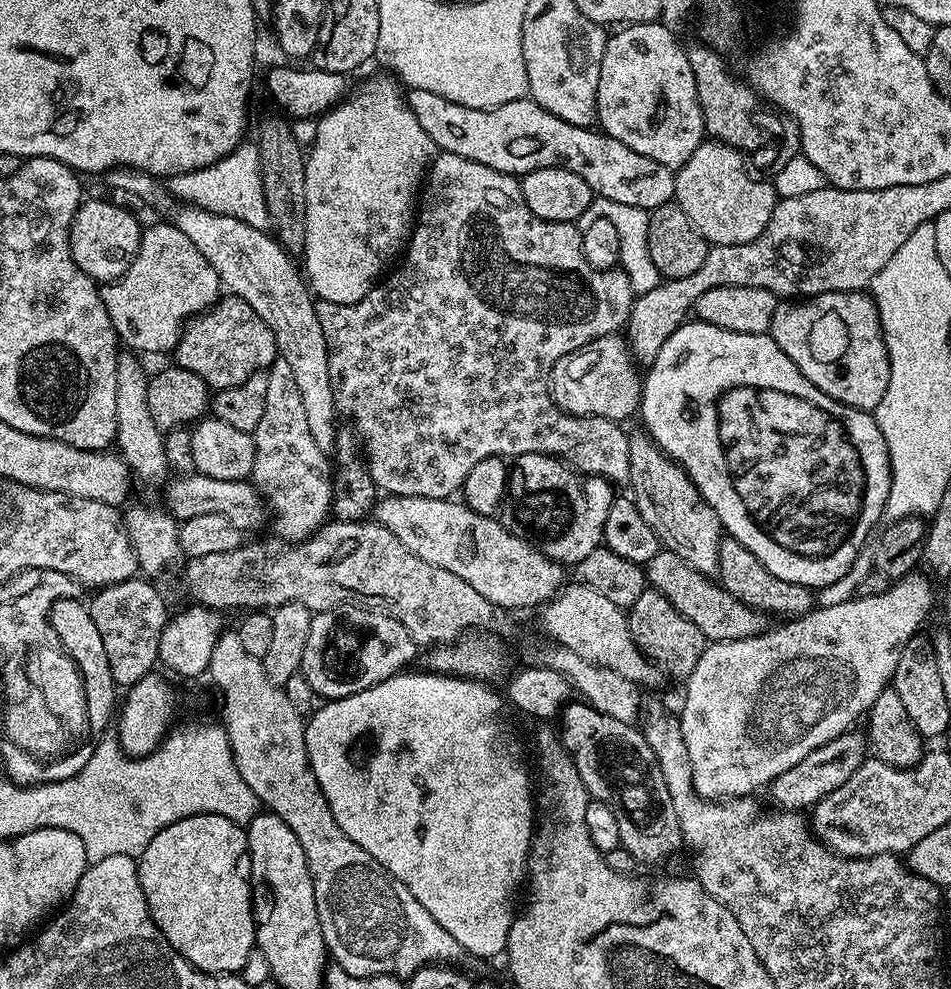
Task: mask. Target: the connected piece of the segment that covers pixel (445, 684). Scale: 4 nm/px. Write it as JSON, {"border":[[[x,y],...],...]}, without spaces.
{"border":[[[405,670],[398,676],[391,676],[382,682],[378,682],[374,686],[370,686],[366,690],[362,690],[358,694],[350,694],[343,696],[341,700],[328,700],[321,703],[307,717],[304,737],[306,738],[306,750],[308,751],[308,765],[312,767],[314,778],[318,782],[318,786],[322,790],[322,794],[326,798],[326,802],[330,806],[330,814],[334,814],[334,822],[338,822],[338,826],[342,826],[342,834],[346,834],[346,838],[350,838],[350,842],[358,842],[358,846],[362,846],[362,850],[366,850],[366,854],[370,854],[370,858],[374,858],[382,866],[386,866],[386,870],[390,870],[390,874],[394,874],[394,878],[398,878],[398,882],[402,882],[402,886],[406,886],[406,890],[410,890],[410,894],[414,894],[414,898],[418,898],[418,902],[422,902],[422,906],[426,906],[426,910],[430,910],[434,922],[438,922],[438,926],[442,926],[442,930],[452,935],[454,942],[458,942],[465,950],[465,953],[472,956],[496,956],[505,951],[508,946],[508,935],[510,934],[510,926],[514,919],[514,908],[512,912],[512,903],[516,900],[516,891],[521,891],[522,885],[526,880],[528,870],[528,851],[532,845],[532,833],[534,831],[534,784],[528,781],[528,768],[524,765],[524,760],[520,757],[520,748],[514,741],[508,737],[508,732],[504,729],[504,724],[500,721],[500,700],[502,704],[502,696],[496,692],[491,692],[487,683],[478,680],[461,680],[459,676],[437,676],[435,672],[425,672],[423,670]]]}

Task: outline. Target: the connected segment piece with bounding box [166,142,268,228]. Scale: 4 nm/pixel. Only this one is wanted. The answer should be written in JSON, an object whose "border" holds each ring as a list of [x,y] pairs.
{"border":[[[241,142],[228,156],[214,161],[210,166],[199,168],[196,172],[183,172],[181,176],[167,177],[166,187],[177,201],[194,204],[214,214],[238,218],[255,228],[264,228],[268,224],[260,159],[255,143]]]}

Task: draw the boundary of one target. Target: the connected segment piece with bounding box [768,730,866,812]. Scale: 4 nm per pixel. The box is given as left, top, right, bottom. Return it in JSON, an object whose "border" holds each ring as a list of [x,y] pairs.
{"border":[[[849,730],[838,738],[818,746],[818,750],[811,751],[797,765],[772,780],[768,794],[771,794],[777,803],[775,805],[783,811],[800,812],[815,807],[818,801],[826,798],[826,794],[838,790],[838,786],[842,786],[842,782],[846,782],[850,774],[854,774],[854,770],[858,770],[858,766],[866,759],[865,733],[856,731]]]}

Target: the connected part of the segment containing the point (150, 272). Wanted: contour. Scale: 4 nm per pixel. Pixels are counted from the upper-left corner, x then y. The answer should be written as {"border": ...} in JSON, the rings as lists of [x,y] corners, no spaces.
{"border":[[[170,222],[152,224],[140,233],[140,248],[132,264],[117,280],[105,283],[100,288],[100,297],[106,306],[106,314],[116,331],[117,341],[125,349],[136,354],[144,352],[171,353],[180,340],[181,331],[185,323],[201,312],[207,312],[222,295],[220,275],[202,258],[202,250],[182,234]]]}

